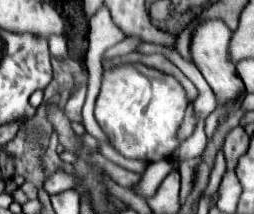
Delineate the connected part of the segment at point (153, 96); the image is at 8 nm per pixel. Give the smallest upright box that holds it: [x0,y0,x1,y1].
[96,64,188,162]

